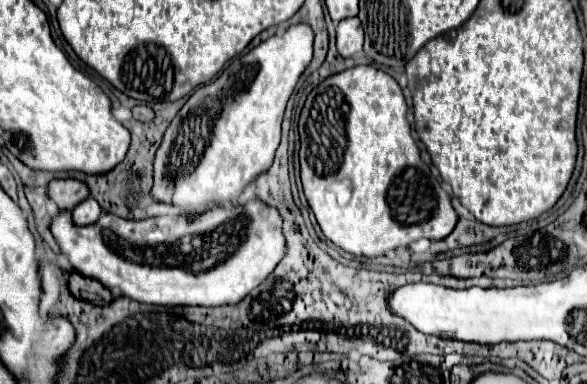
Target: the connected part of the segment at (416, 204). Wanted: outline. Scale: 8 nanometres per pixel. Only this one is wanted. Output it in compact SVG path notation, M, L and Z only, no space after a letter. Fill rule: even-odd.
M353 66L339 74L325 78L317 88L313 88L305 100L299 116L299 136L301 136L301 182L307 204L311 206L323 234L341 250L353 256L383 256L387 250L399 246L409 246L419 238L441 240L457 224L457 214L451 206L449 196L431 180L429 166L423 164L417 144L411 138L411 128L407 122L407 104L403 92L395 78L373 66ZM343 178L351 180L353 192L349 202L337 202L337 194L331 192L333 182Z

